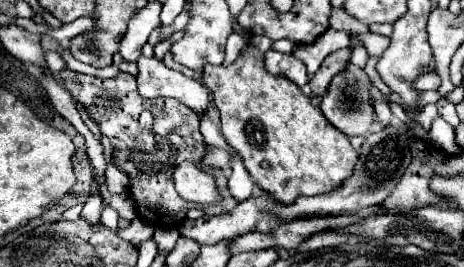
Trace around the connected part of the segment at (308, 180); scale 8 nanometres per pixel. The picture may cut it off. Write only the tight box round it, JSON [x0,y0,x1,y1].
[203,46,359,204]

